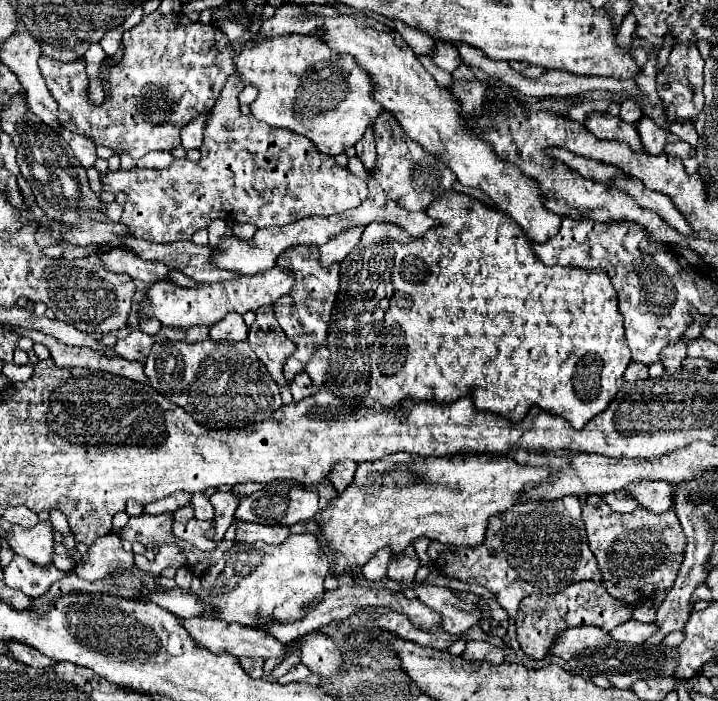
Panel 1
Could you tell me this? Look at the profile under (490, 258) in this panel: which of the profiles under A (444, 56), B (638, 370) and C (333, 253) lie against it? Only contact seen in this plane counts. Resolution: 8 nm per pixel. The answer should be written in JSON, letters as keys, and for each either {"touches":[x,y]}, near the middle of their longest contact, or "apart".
{"A":"apart","B":{"touches":[624,371]},"C":{"touches":[354,245]}}

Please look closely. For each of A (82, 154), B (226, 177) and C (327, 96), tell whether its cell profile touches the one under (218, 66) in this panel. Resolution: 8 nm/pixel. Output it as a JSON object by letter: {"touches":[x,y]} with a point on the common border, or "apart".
{"A":{"touches":[80,134]},"B":{"touches":[220,91]},"C":{"touches":[235,64]}}

